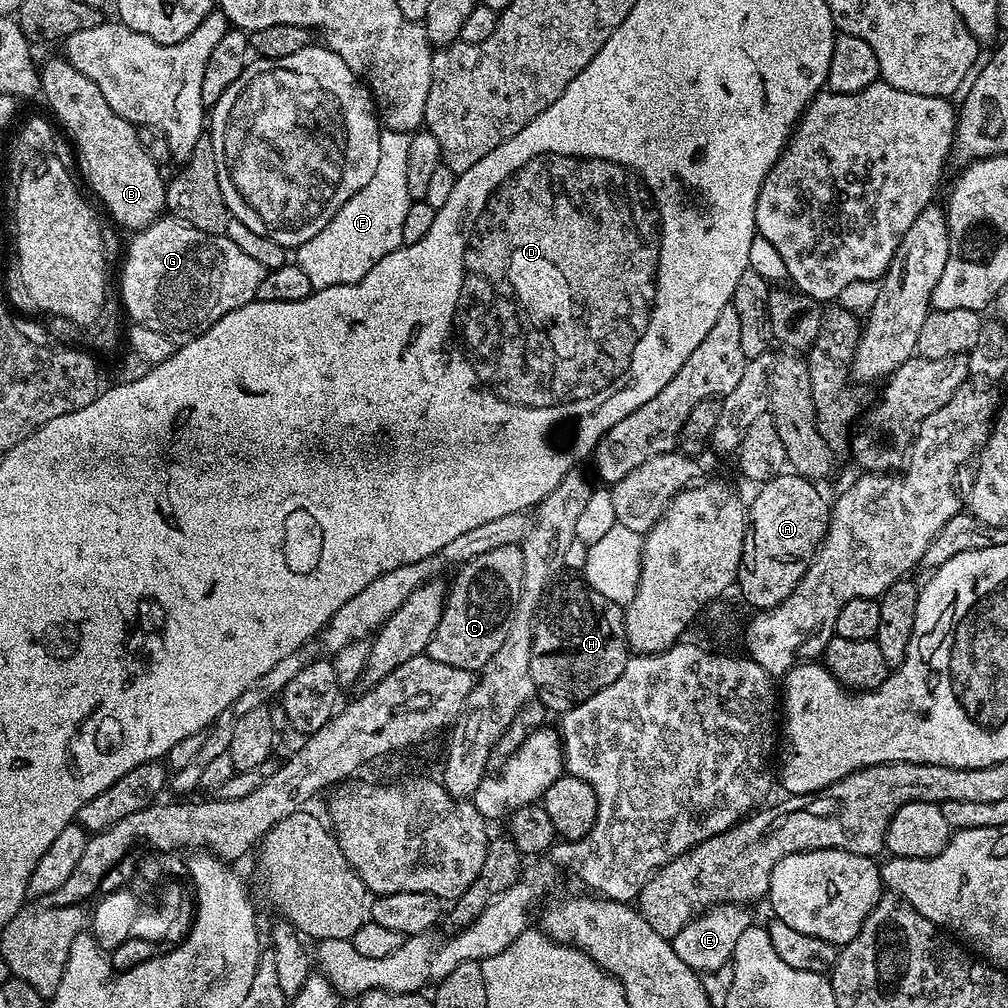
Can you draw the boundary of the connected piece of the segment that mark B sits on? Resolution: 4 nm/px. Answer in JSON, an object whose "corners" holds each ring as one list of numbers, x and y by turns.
{"corners":[[67,58,60,60,48,60,39,69,40,92,48,99,48,104,52,107,55,123,76,143,76,156,84,160,84,172,88,175,88,184,92,187,92,192,104,203,104,208,121,224,124,228,139,230,148,224,159,220,165,211,164,189,166,187,165,177,160,177,160,168,156,165,156,160,144,149,144,144,140,141,137,125,131,124,126,118,114,114,110,110,110,102,102,98,102,90,82,74,82,70,74,70,70,66]]}

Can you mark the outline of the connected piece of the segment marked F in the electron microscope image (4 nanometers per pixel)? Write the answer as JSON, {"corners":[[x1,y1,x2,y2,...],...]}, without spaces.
{"corners":[[381,131,378,142,378,170,374,170,374,178,350,198,310,238,310,242,301,244,295,249,294,262,310,278,312,289,357,284,386,254,404,244,402,238,402,221,406,219,406,210,410,203,406,186,406,154,410,150,411,135,407,132]]}

